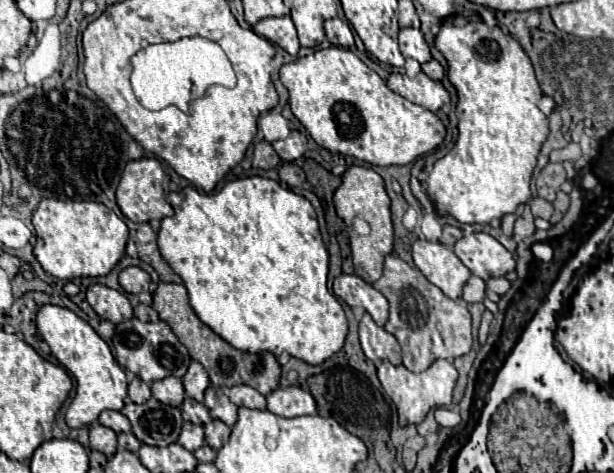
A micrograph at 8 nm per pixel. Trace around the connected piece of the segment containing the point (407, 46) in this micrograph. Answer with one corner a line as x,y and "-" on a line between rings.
414,27
400,29
398,41
400,41
400,51
402,51
404,57
412,57
418,63
426,63
426,61
432,59
430,49
428,49
428,45
426,45
424,35
422,35
420,29
414,29

